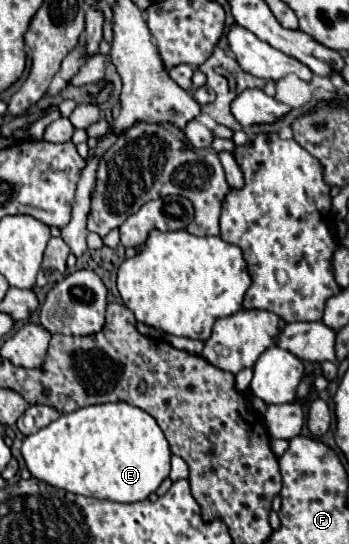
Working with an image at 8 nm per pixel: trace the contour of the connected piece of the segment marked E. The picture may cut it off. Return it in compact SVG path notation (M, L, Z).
M126 402L86 406L62 414L22 442L30 474L54 488L110 502L146 500L168 478L170 448L156 420Z

